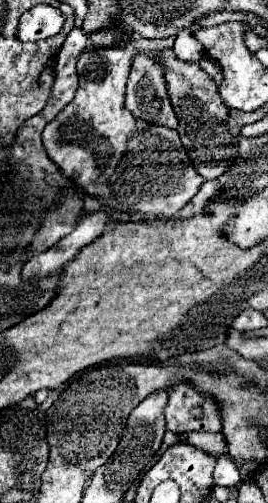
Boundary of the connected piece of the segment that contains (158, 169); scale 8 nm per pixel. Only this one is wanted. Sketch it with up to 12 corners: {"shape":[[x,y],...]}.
{"shape":[[83,51],[79,89],[43,131],[79,189],[173,217],[205,179],[175,129],[123,103],[135,53]]}

